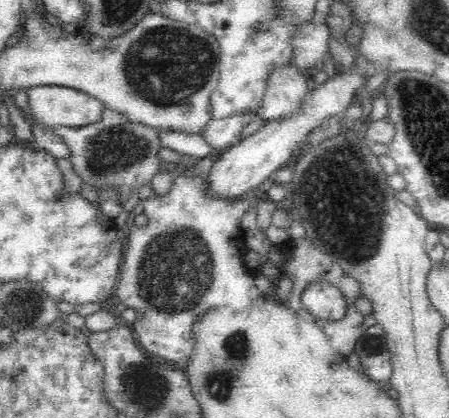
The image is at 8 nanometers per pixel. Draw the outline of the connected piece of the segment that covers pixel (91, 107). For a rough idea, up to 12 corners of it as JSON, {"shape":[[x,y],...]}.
{"shape":[[60,86],[27,89],[30,110],[47,127],[101,119],[98,98]]}

